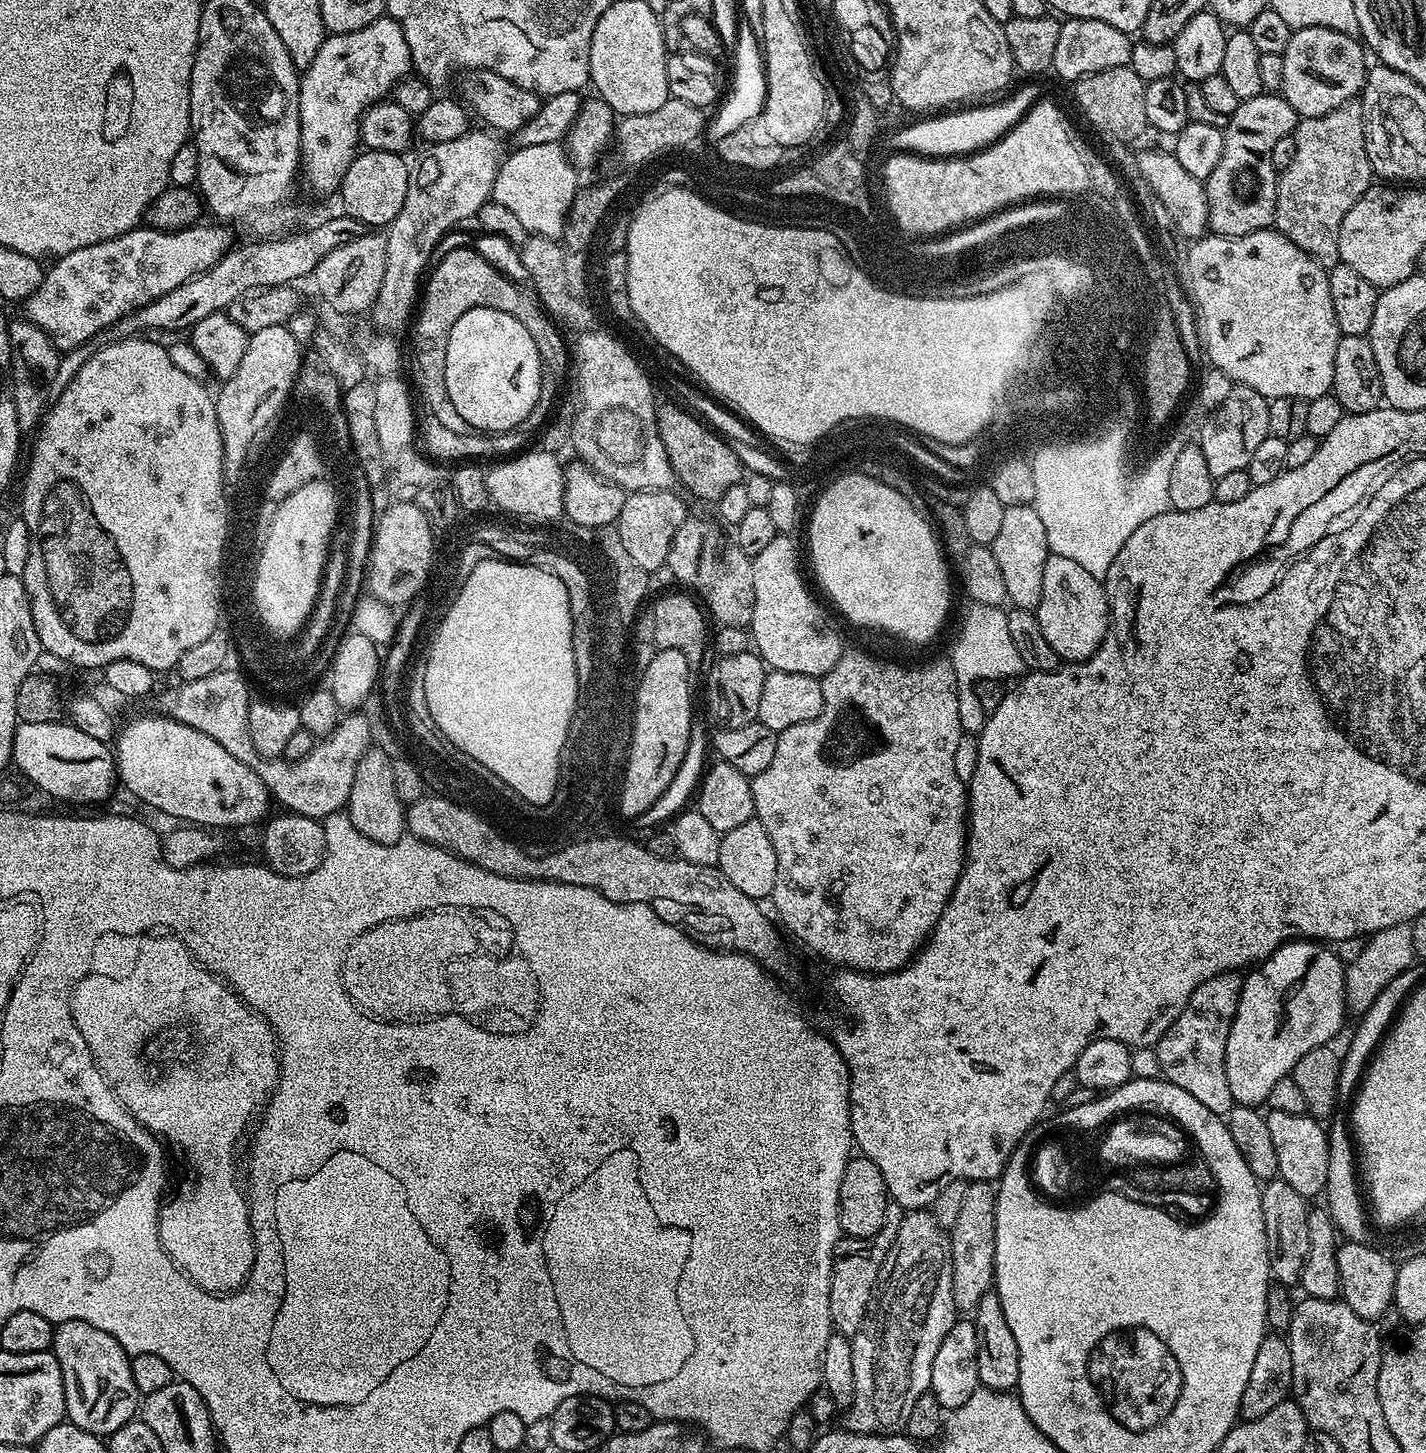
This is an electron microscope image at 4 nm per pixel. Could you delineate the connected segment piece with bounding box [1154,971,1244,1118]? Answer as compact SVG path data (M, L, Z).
M1239 971L1223 972L1198 986L1190 994L1190 1002L1166 1029L1164 1037L1154 1045L1158 1054L1161 1077L1174 1086L1194 1094L1206 1110L1227 1117L1234 1107L1230 1082L1226 1078L1226 1042L1236 1017L1244 976Z

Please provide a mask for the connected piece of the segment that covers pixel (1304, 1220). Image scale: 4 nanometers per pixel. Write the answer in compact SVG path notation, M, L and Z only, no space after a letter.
M1275 1178L1261 1189L1263 1226L1266 1228L1269 1273L1279 1284L1293 1287L1299 1283L1302 1268L1309 1256L1309 1224L1307 1199L1298 1194L1289 1183Z

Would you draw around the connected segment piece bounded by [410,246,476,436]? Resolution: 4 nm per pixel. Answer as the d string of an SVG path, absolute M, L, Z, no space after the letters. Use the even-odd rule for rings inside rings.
M472 246L454 248L449 251L442 262L427 273L426 283L422 288L422 295L418 300L420 313L416 316L416 325L412 328L412 376L411 383L415 391L420 391L420 396L424 399L427 411L442 426L454 430L454 434L469 435L470 429L466 418L454 410L454 402L450 402L450 394L446 390L446 346L450 338L450 330L454 330L454 322L466 314L462 313L450 316L446 314L446 306L452 306L452 298L460 298L460 294L472 294L472 280L476 278L476 249ZM416 383L416 386L415 386Z

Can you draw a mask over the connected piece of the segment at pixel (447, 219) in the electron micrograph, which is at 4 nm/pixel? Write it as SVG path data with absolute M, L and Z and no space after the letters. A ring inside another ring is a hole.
M470 130L466 134L462 134L462 138L454 138L454 142L438 142L427 145L423 149L425 152L417 158L416 164L414 160L411 165L408 173L406 202L402 202L402 210L398 210L398 214L392 219L384 236L386 242L386 278L382 282L382 290L376 300L388 300L388 320L383 325L385 329L395 329L399 320L407 318L408 307L411 304L413 307L417 303L418 293L422 288L422 277L429 267L428 259L439 240L460 226L463 220L471 221L480 207L489 203L494 178L498 174L506 155L506 148L500 145L501 137L495 131L483 131Z

